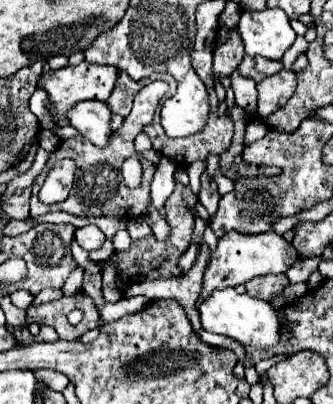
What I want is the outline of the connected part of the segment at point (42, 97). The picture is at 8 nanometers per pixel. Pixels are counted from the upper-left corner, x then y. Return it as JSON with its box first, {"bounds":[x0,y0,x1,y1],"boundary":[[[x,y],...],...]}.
{"bounds":[29,88,55,129],"boundary":[[[36,88],[29,99],[30,111],[37,116],[42,129],[50,129],[55,125],[49,114],[48,94],[42,88]]]}

